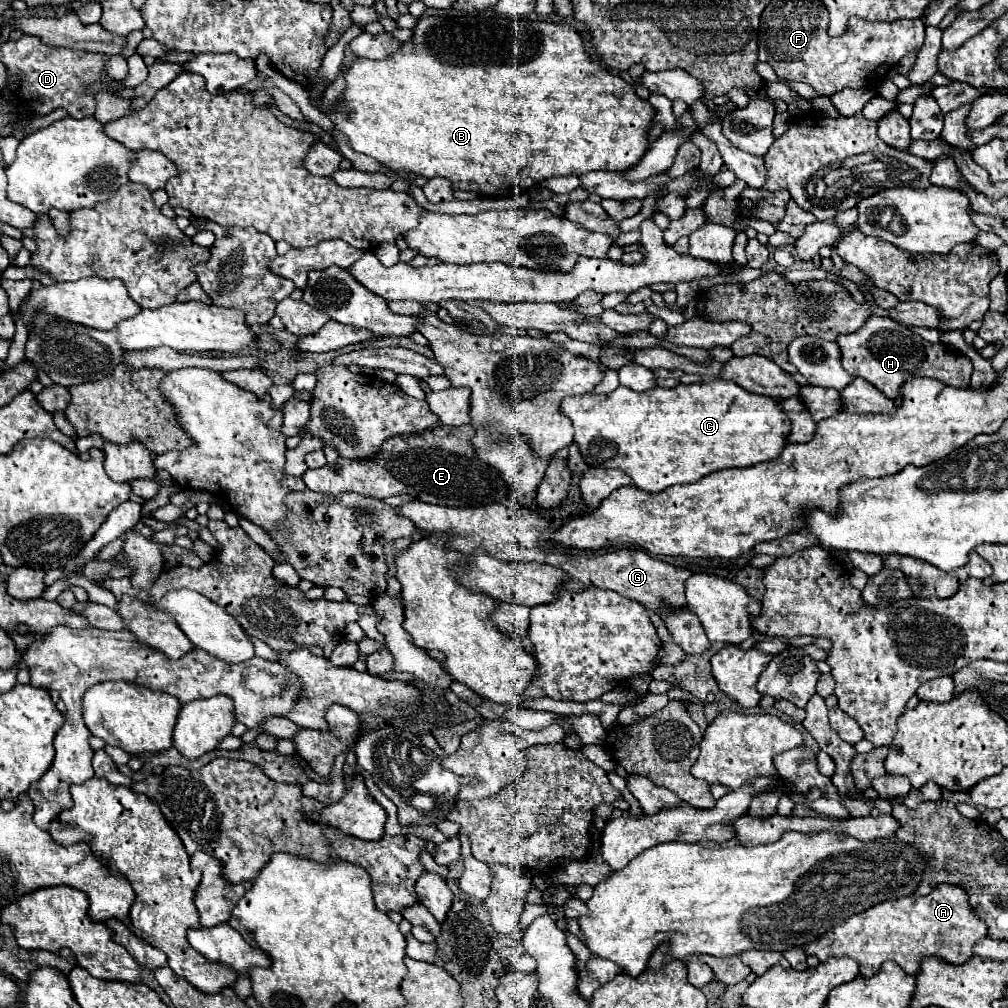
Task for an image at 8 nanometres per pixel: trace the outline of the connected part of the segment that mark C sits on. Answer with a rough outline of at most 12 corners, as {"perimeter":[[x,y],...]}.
{"perimeter":[[713,378],[569,396],[593,468],[657,494],[779,458],[779,400]]}

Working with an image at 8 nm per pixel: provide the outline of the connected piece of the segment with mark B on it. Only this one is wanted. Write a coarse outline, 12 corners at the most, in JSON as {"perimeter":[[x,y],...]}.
{"perimeter":[[423,16],[353,150],[516,197],[629,170],[657,110],[577,28]]}

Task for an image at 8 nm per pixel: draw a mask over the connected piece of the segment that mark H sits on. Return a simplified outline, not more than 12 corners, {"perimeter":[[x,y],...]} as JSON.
{"perimeter":[[873,316],[837,338],[845,370],[891,400],[915,376],[969,388],[973,364]]}

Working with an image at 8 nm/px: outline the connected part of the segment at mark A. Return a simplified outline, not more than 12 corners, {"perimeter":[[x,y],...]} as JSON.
{"perimeter":[[961,886],[881,902],[805,946],[861,976],[965,964],[987,924]]}

